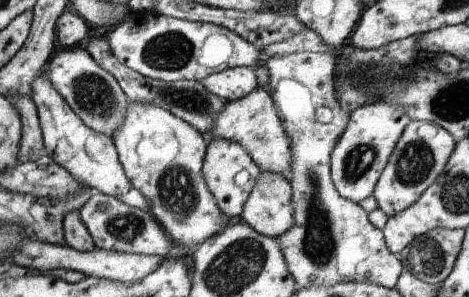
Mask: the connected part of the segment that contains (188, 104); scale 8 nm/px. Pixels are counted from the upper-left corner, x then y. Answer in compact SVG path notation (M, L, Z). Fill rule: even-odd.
M104 37L102 39L95 39L88 46L90 53L113 77L117 78L119 85L124 89L126 96L133 103L153 103L159 104L159 107L169 110L173 115L177 115L181 119L194 125L206 137L213 131L213 125L219 117L219 113L225 109L227 100L216 96L212 91L209 91L202 80L177 80L174 82L165 82L155 80L153 78L145 77L142 73L135 71L123 65L111 51L109 41Z

